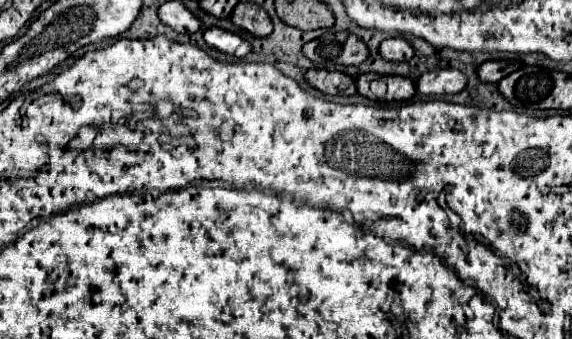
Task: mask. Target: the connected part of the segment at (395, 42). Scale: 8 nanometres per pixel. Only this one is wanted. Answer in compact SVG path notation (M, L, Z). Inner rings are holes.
M390 38L380 44L380 56L384 56L384 60L390 60L390 62L404 62L414 56L414 50L406 40Z

